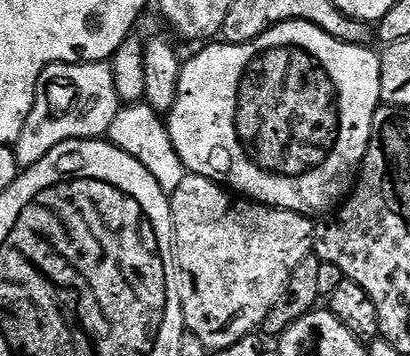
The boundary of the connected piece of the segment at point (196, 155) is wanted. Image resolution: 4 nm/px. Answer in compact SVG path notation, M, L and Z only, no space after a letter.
M287 20L276 24L258 38L245 44L212 42L201 48L204 49L197 56L183 61L177 97L173 108L166 115L170 142L174 142L174 150L178 150L178 158L182 158L185 169L193 176L215 180L216 183L227 186L233 193L257 204L269 204L272 208L301 212L309 218L315 217L315 212L324 212L327 208L335 209L349 195L357 179L372 137L374 114L382 104L380 99L381 53L375 52L372 46L342 42L305 20Z

